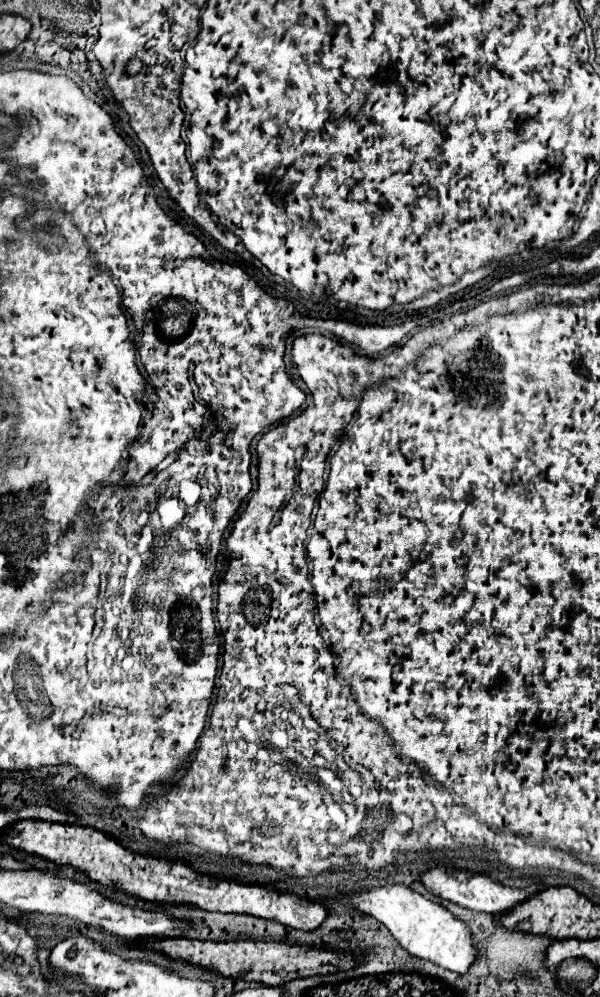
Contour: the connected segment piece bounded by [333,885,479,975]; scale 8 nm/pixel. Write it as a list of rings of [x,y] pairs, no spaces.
[[[383,885],[383,887],[375,887],[371,891],[335,895],[333,899],[339,903],[345,903],[347,907],[351,907],[353,911],[357,911],[361,915],[375,917],[391,931],[391,935],[401,943],[401,947],[405,947],[411,955],[429,959],[449,971],[463,975],[469,971],[469,967],[479,957],[477,945],[471,939],[471,931],[461,919],[457,919],[441,903],[427,899],[405,885]]]

